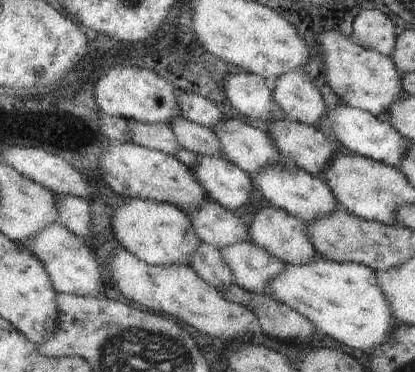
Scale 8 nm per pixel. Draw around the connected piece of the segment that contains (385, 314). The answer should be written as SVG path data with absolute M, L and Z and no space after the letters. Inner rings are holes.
M319 255L304 264L283 263L282 270L265 282L262 293L301 314L301 317L305 317L319 335L328 335L331 339L366 354L381 345L397 325L391 309L385 303L383 294L376 284L375 272L361 264L332 262Z

